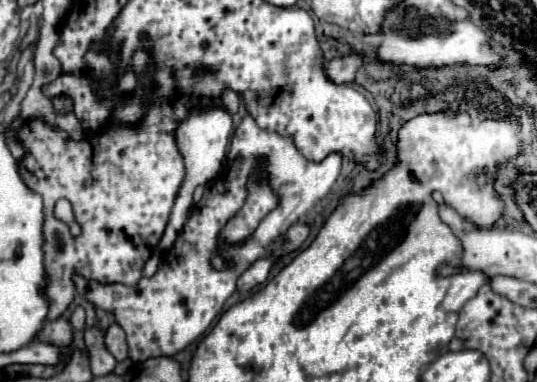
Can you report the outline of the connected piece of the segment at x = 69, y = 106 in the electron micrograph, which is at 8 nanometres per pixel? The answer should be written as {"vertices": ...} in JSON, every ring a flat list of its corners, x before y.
{"vertices":[[56,96,56,98,52,98,52,104,58,114,68,114,74,110,74,102,70,96]]}

